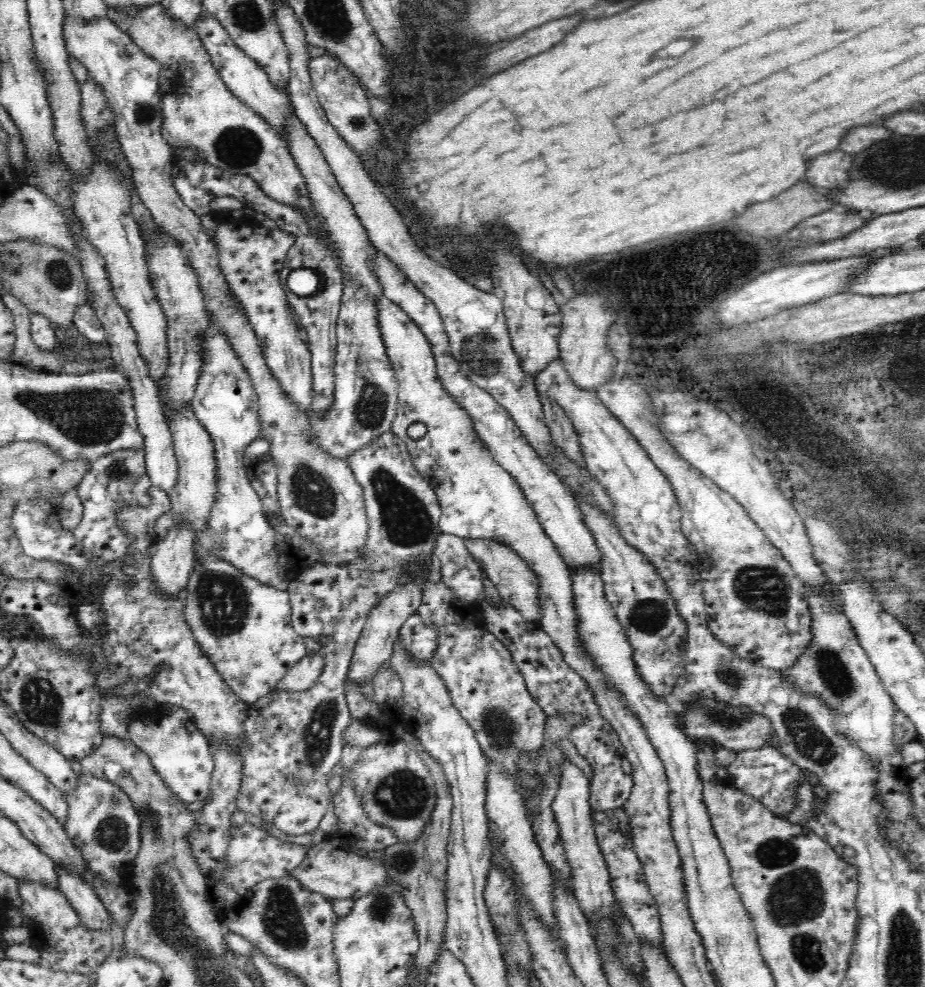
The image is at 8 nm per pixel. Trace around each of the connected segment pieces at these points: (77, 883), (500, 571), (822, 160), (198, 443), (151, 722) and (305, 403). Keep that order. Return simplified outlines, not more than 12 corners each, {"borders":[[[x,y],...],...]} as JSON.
{"borders":[[[56,866],[58,888],[90,930],[110,932],[91,884]],[[464,539],[502,600],[539,622],[530,565],[494,539]],[[836,150],[814,158],[806,178],[823,191],[844,188],[852,156]],[[191,405],[168,417],[178,461],[162,542],[183,516],[197,539],[218,490],[212,437]],[[185,709],[134,716],[130,742],[186,804],[209,795],[212,744]],[[218,228],[220,268],[273,377],[300,412],[311,353],[280,281],[295,236]]]}

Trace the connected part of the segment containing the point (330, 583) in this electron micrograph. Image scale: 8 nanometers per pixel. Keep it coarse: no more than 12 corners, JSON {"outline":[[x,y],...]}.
{"outline":[[392,430],[346,461],[369,530],[346,566],[291,573],[326,661],[250,704],[236,806],[320,829],[370,611],[433,555],[438,495]]}

